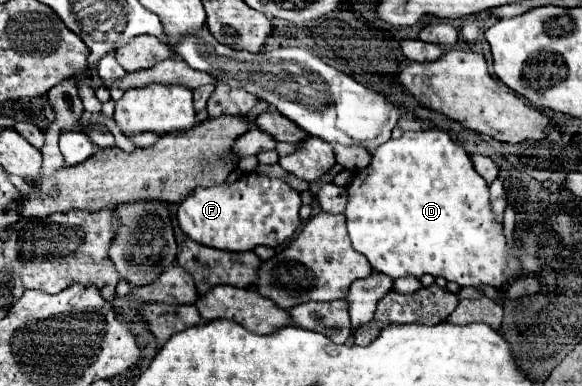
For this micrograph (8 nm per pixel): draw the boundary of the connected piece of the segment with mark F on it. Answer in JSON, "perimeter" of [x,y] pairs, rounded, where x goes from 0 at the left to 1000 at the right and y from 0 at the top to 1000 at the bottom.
{"perimeter":[[[440,446],[416,451],[405,472],[375,477],[361,487],[337,487],[306,539],[306,580],[320,611],[340,632],[392,648],[426,653],[440,637],[478,642],[502,617],[515,585],[512,544],[519,534],[515,503],[485,461],[447,456]]]}

